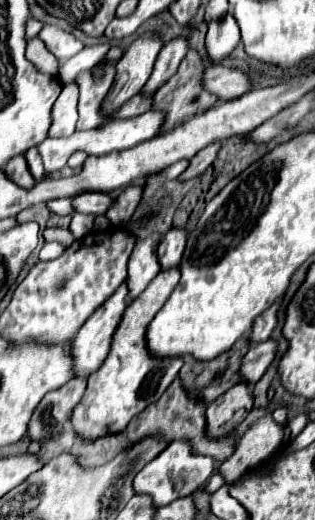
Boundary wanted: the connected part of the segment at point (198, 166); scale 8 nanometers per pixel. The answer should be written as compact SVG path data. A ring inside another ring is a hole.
M215 141L215 143L211 143L211 145L207 145L205 149L201 149L191 161L189 161L189 167L177 177L177 181L179 183L185 183L185 181L189 181L189 179L195 179L197 175L201 175L211 163L213 163L213 159L215 159L215 155L217 155L217 151L219 151L219 141Z

